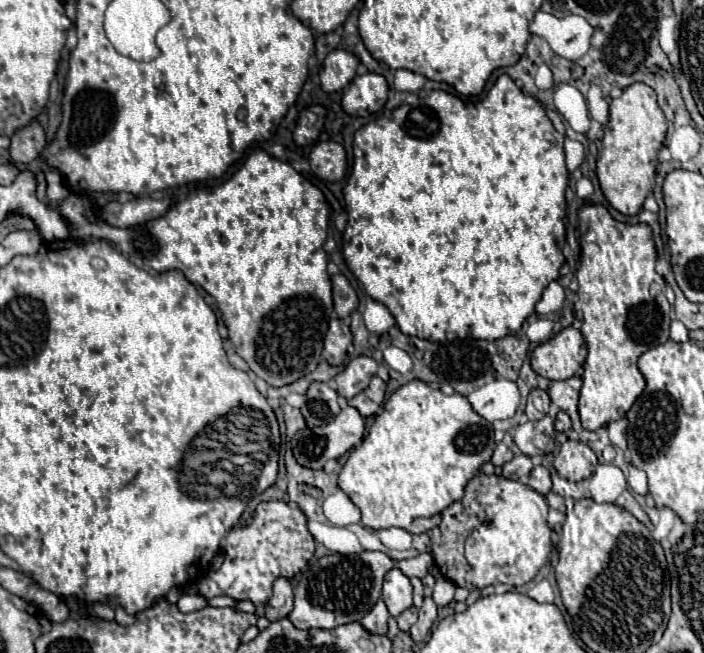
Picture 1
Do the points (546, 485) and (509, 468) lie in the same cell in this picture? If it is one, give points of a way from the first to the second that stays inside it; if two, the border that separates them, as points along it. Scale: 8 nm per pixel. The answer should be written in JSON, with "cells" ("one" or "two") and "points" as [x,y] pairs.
{"cells":"two","points":[[528,484],[530,473],[532,472],[532,469],[536,466],[536,463]]}

